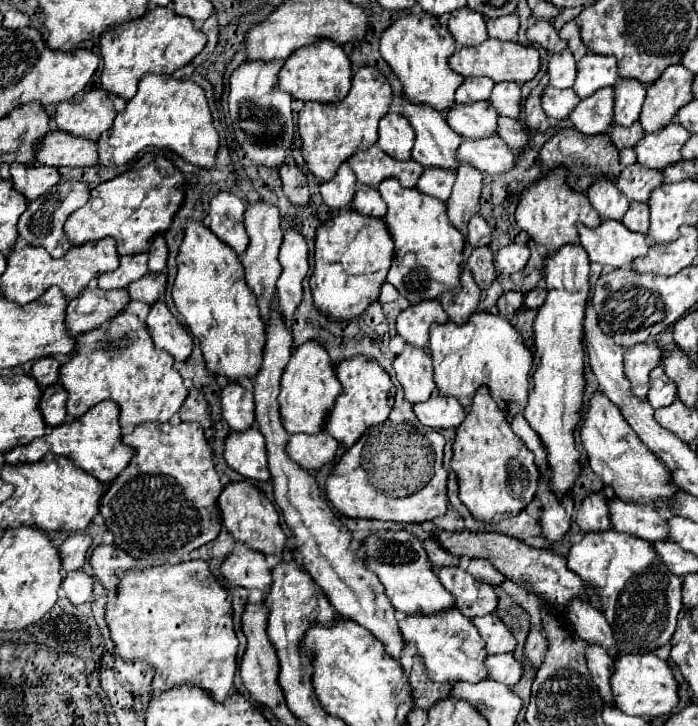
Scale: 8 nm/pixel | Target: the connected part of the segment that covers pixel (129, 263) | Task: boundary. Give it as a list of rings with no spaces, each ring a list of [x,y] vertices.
[[[148,253],[124,255],[124,257],[120,257],[120,267],[116,271],[104,273],[98,277],[98,287],[104,291],[124,289],[146,273],[148,273]]]

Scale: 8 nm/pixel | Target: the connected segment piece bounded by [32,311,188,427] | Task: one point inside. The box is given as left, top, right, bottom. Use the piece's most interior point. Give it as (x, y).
(118, 361)

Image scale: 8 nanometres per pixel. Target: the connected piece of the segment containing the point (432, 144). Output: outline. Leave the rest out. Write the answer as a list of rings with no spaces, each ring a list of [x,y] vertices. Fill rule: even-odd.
[[[402,95],[402,105],[406,107],[406,117],[416,133],[416,145],[412,149],[412,159],[422,167],[438,167],[456,171],[456,151],[462,143],[462,137],[456,135],[442,113],[434,111],[428,105],[412,105]]]

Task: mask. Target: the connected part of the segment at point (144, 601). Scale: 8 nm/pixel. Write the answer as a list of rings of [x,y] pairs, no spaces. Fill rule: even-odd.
[[[100,545],[92,551],[90,565],[106,591],[116,591],[118,587],[118,599],[106,605],[106,623],[116,653],[122,659],[140,659],[154,665],[154,691],[170,691],[178,685],[192,683],[206,689],[220,703],[230,695],[238,653],[238,637],[232,623],[232,595],[212,575],[206,561],[184,561],[138,571],[134,569],[136,561],[116,545]]]

